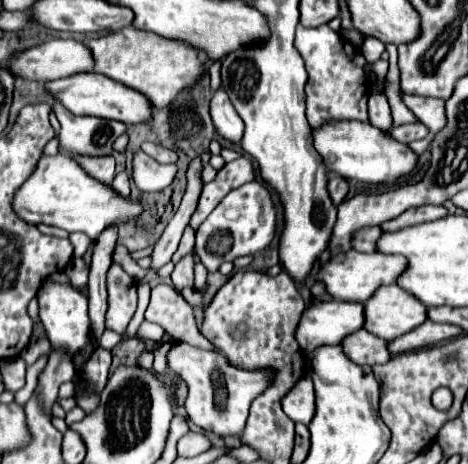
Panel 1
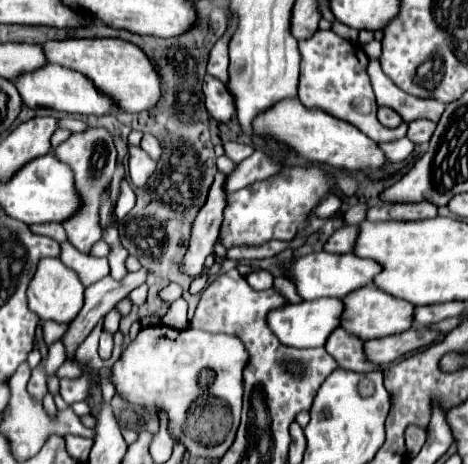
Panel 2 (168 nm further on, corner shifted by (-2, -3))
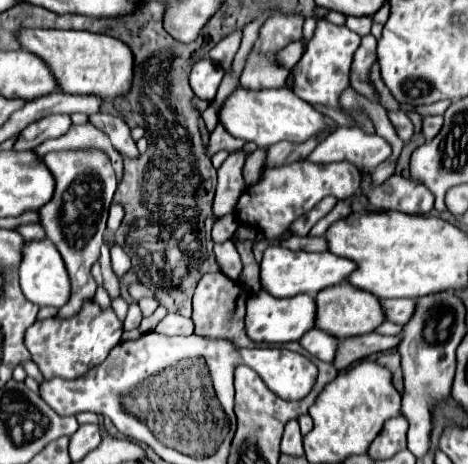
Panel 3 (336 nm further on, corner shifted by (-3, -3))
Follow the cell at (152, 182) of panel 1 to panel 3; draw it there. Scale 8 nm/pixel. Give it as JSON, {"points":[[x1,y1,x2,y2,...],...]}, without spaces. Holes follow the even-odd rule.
{"points":[[95,113,95,115,89,115,89,123,103,131,109,141,113,143,113,147,123,155,123,157,131,157,131,159,137,159,139,157,139,151,137,151,137,145,135,141,131,139,131,131,127,127,127,123,121,119,121,117,111,117,111,115,103,115,103,113]]}

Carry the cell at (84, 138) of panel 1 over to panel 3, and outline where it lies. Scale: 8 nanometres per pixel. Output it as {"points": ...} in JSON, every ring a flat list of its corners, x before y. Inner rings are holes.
{"points":[[99,149,53,151,53,153,47,153,43,157,43,161,49,167,49,171,53,171,53,177,57,179,57,187,55,187,55,195,49,201,49,205,41,207,41,211,39,211,41,227,45,229,47,237,59,249,59,253,65,261,65,267,69,271,69,277,73,281,73,297,57,313,57,317,61,317,61,319,71,319,95,295,97,283,91,275,91,267,93,267,93,263,99,261,109,205,113,201,117,181,115,181,115,173,113,173,109,157]]}

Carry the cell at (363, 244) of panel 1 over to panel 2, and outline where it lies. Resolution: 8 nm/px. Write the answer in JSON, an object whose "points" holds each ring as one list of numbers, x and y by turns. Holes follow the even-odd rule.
{"points":[[344,225,342,229,334,231,334,235,326,241,324,251,328,253,352,253,354,241,358,235,358,225]]}

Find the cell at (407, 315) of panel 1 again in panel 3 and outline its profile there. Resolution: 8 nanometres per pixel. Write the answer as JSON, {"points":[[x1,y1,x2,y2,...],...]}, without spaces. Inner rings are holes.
{"points":[[341,283,341,287,329,287,325,291,319,291,315,299,317,299,317,329,323,329,335,335,337,339,371,333,385,321,385,309,379,297,359,287,353,287,351,283]]}

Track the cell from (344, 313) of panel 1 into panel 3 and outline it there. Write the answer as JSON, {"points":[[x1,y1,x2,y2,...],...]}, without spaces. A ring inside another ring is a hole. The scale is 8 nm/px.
{"points":[[259,291,249,299,247,307,247,317,245,317,245,327,247,335,261,343,289,343,289,341,299,341,307,331,315,327,317,319,317,303,311,295,295,295,293,299,277,299,265,291]]}

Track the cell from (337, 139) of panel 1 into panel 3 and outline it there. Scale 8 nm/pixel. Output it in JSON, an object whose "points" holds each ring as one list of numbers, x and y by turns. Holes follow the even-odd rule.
{"points":[[239,87,223,103,219,111,219,121,231,135,243,141,253,141,259,147,269,147,279,141,305,143,311,137,321,137,325,133,337,131,337,123,333,119,315,111,309,103,293,95,293,91,289,91,287,87,269,91,245,91]]}

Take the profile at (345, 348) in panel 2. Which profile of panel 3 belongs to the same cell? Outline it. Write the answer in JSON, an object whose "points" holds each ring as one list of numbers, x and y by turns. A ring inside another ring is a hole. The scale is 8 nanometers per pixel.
{"points":[[313,329,309,331,309,335,305,335,305,339,301,339,301,345,315,357,333,363,335,355,337,355,337,347,339,347,339,339,329,335,327,331,321,329]]}

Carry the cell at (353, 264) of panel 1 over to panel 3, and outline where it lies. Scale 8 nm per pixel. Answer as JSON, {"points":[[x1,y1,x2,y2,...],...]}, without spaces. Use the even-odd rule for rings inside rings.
{"points":[[269,245,261,261,261,285,267,293,277,297,293,297,299,293,317,295,319,291,341,285,357,269,357,263,333,255,333,253,307,253,307,251,289,251,281,245]]}

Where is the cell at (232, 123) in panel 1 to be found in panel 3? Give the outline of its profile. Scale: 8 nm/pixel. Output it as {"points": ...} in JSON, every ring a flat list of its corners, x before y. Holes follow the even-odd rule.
{"points":[[201,59,197,67,193,67,193,75,189,75,189,83,199,99,211,103,217,95,223,75,225,71,219,65,215,65,211,59]]}

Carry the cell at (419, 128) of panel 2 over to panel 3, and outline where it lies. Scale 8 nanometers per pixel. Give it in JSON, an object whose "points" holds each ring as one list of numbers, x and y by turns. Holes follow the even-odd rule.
{"points":[[423,117,423,123,421,123,421,133,427,141,431,141,437,131,441,129,441,123,443,123,443,117]]}

